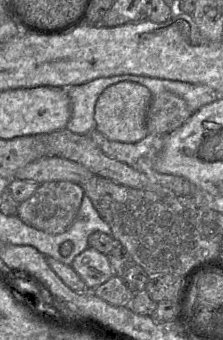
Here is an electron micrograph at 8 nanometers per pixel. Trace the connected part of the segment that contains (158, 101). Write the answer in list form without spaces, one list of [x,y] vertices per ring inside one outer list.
[[[174,93],[153,96],[147,114],[148,134],[168,135],[180,128],[192,114],[185,100]]]

